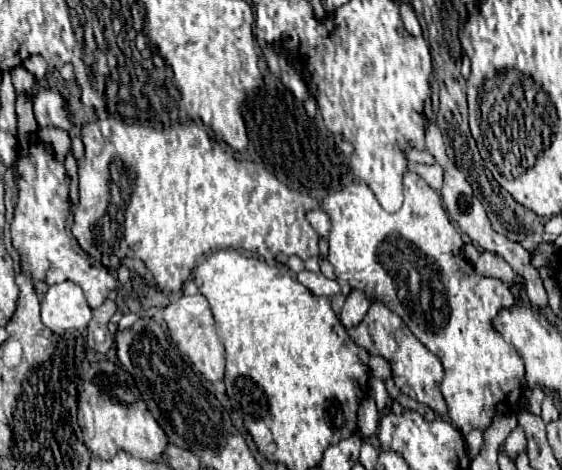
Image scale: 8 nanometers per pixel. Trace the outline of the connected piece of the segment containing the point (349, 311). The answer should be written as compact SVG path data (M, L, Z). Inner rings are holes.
M352 289L352 291L348 293L346 303L344 303L339 314L339 319L342 325L344 325L346 329L356 327L356 325L364 319L368 307L370 307L368 297L366 297L364 293L360 293L358 289Z

